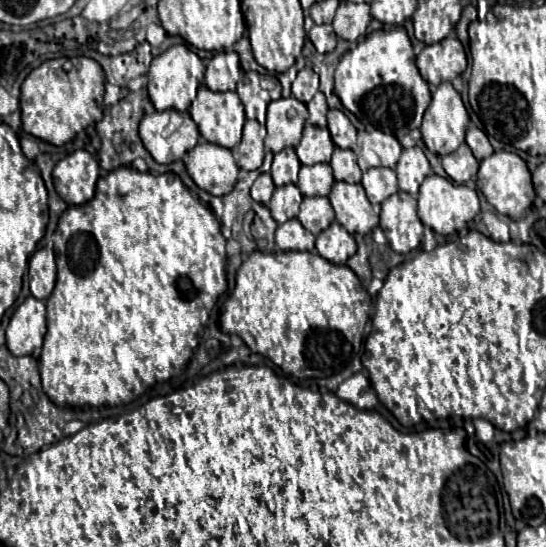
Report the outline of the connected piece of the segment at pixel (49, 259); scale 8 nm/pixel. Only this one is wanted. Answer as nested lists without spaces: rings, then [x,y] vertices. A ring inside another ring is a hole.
[[[37,249],[29,259],[29,283],[35,299],[47,299],[55,287],[55,255],[51,249]]]

